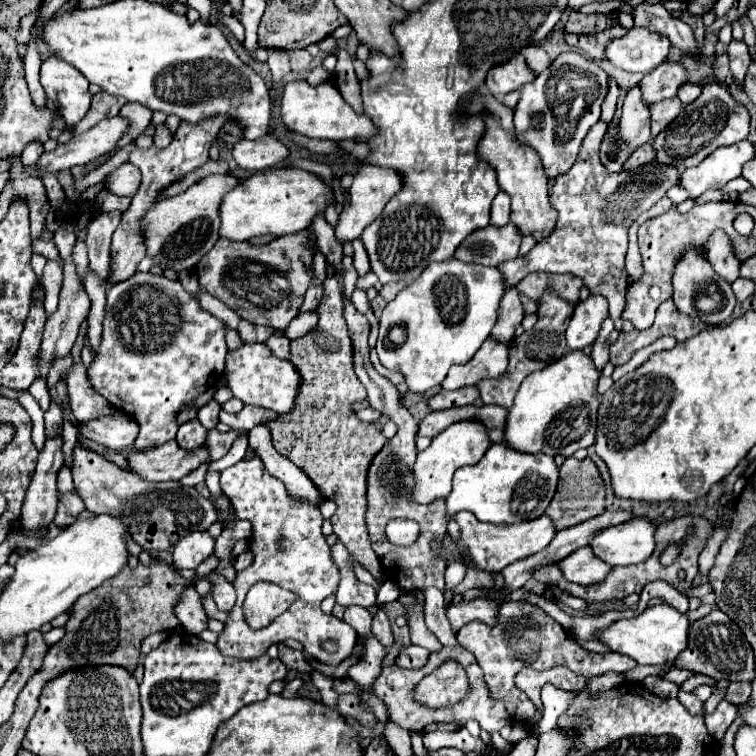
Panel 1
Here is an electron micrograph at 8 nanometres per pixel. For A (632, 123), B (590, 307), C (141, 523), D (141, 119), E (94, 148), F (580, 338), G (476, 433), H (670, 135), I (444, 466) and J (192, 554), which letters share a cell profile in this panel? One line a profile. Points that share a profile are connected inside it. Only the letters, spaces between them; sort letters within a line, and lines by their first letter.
A
B F
C
D
E
G I
H
J

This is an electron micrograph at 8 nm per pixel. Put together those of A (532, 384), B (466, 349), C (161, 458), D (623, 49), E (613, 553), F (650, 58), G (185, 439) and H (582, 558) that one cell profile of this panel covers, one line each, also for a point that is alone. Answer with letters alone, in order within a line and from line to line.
A
B
C
D F
E
G
H

